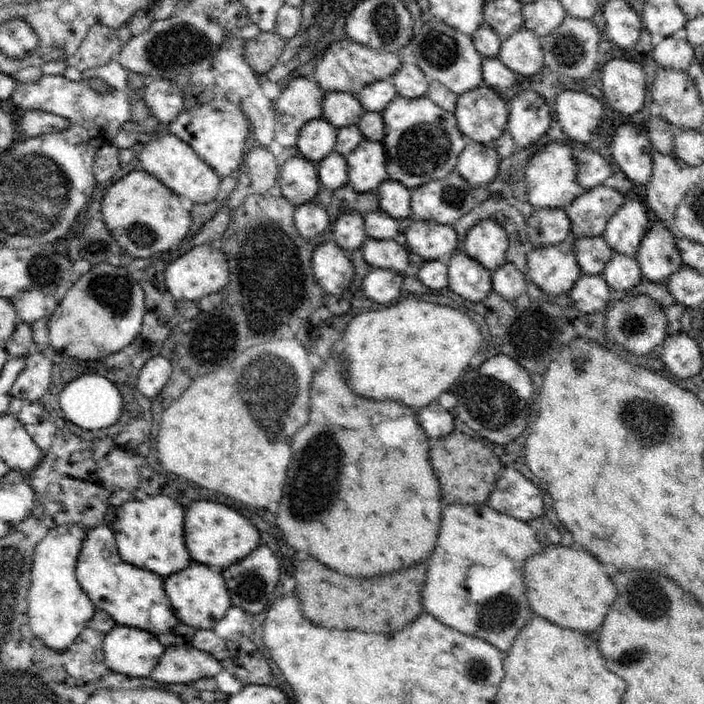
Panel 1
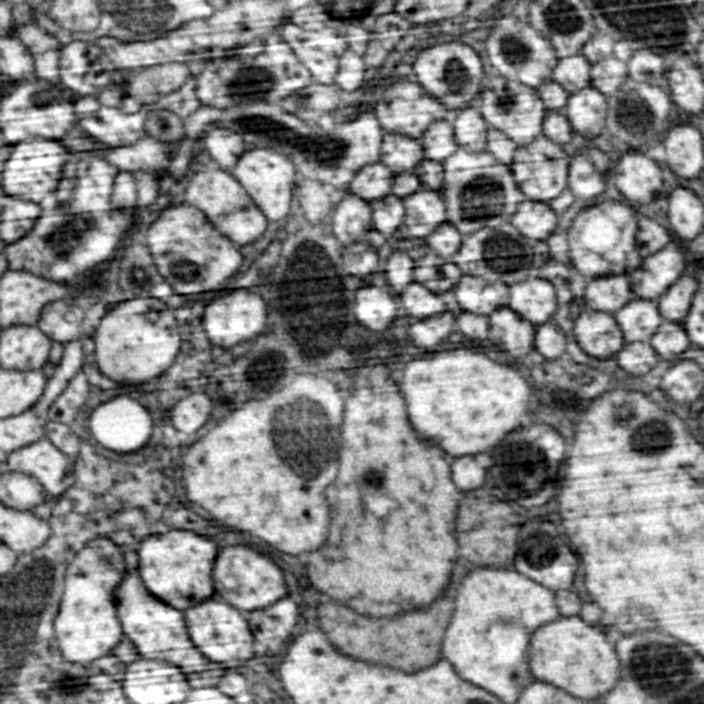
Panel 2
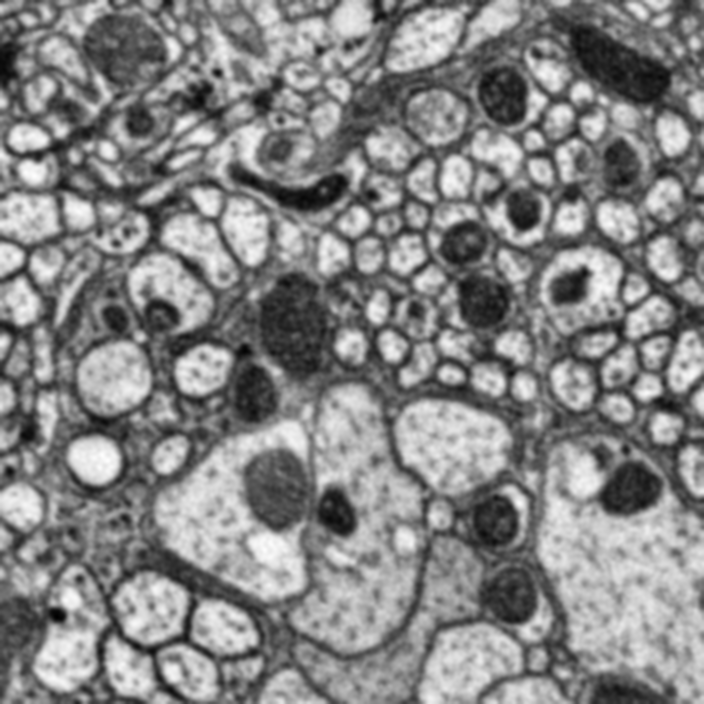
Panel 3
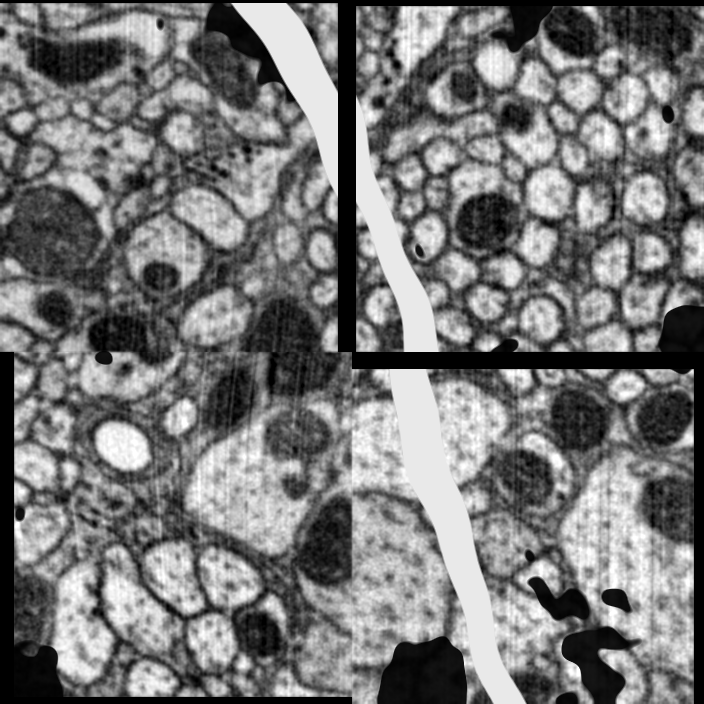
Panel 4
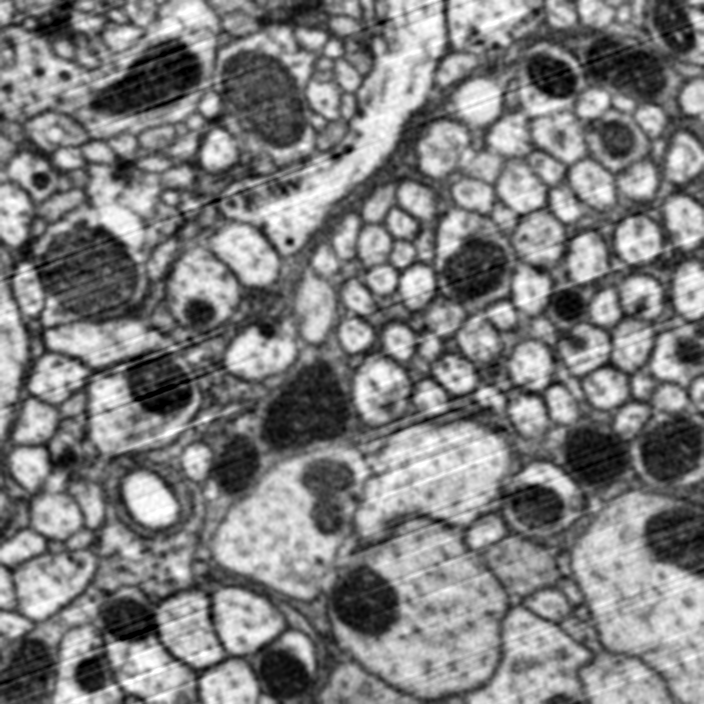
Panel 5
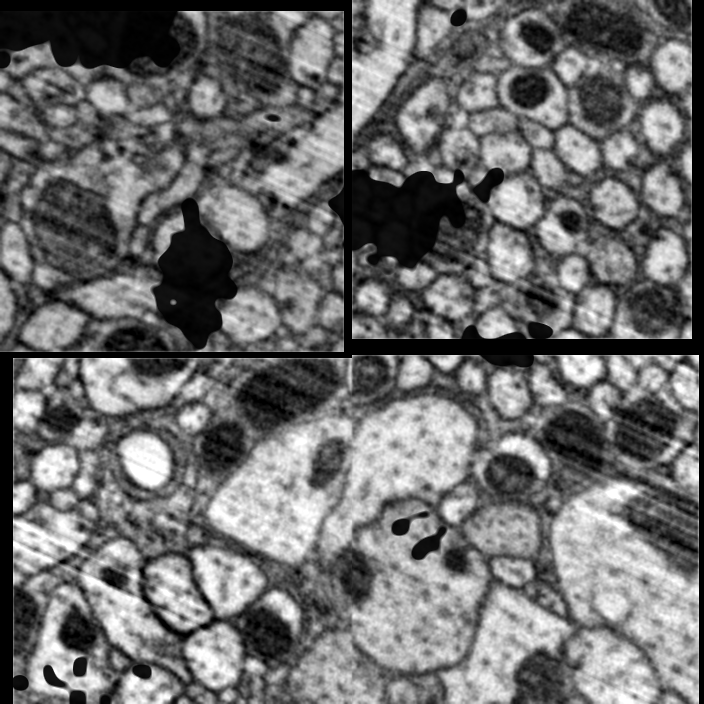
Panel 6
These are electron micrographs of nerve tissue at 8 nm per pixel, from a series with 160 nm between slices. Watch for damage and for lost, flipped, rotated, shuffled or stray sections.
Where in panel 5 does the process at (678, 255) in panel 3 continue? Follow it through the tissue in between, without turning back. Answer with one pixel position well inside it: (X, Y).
(693, 290)

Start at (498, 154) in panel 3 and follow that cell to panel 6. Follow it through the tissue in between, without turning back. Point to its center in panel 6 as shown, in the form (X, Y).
(506, 155)

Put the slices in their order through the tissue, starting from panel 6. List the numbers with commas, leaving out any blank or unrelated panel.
6, 5, 4, 1, 2, 3

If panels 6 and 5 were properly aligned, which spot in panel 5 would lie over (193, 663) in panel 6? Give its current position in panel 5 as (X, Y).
(203, 703)

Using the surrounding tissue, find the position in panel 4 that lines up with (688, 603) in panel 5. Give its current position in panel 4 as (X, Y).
(674, 581)

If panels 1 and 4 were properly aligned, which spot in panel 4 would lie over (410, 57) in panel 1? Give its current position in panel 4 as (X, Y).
(486, 115)

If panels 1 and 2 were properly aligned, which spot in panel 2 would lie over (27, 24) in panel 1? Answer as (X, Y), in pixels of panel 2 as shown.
(93, 51)

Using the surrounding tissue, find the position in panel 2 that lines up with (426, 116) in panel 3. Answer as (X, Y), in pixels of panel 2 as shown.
(441, 64)

